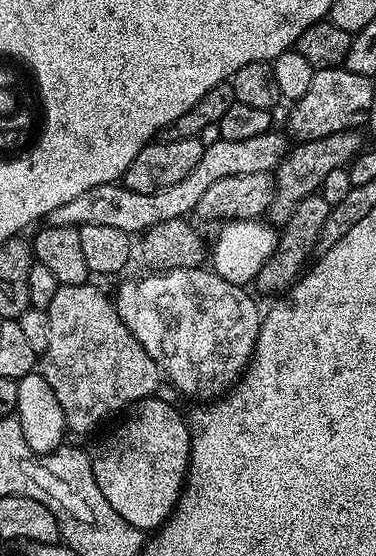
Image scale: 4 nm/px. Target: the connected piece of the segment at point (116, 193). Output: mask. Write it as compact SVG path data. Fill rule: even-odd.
M273 128L262 136L253 136L251 140L226 140L217 137L216 142L209 141L205 145L202 160L194 164L194 172L190 172L190 176L183 180L178 180L178 184L170 184L170 188L162 188L158 192L134 192L116 182L98 184L98 188L90 188L87 192L74 196L74 200L62 204L62 208L54 208L54 212L46 215L47 225L79 228L86 224L106 224L109 228L122 228L122 232L140 236L144 231L154 228L154 224L162 224L162 220L188 218L195 211L198 200L202 200L202 195L217 180L223 180L225 176L242 176L249 172L266 174L275 171L290 149L289 135L285 134L279 128Z

